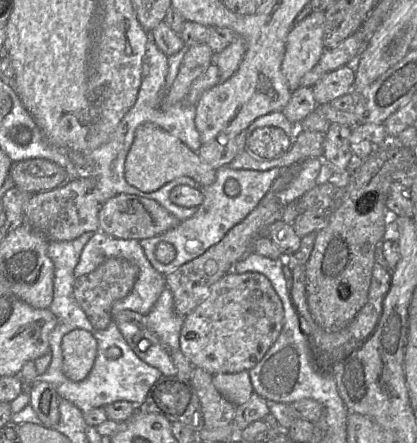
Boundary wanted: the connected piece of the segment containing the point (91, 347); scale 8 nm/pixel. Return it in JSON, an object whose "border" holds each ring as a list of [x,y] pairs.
{"border":[[[74,329],[62,338],[62,370],[74,381],[84,380],[91,372],[97,356],[97,341],[83,329]]]}

